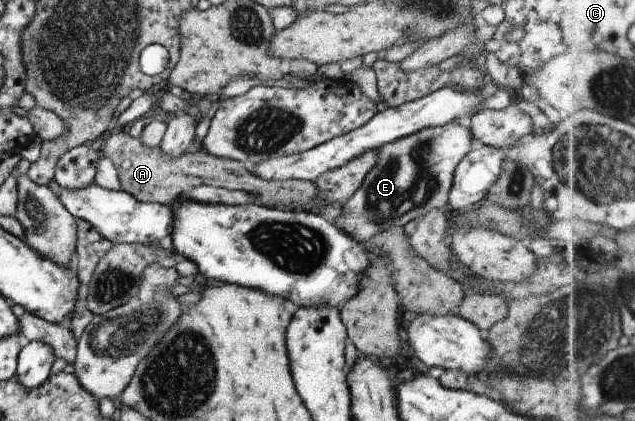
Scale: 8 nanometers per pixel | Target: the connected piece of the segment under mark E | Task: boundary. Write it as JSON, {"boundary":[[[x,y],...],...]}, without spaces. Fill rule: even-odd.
{"boundary":[[[452,121],[443,126],[421,129],[383,145],[378,163],[341,207],[334,225],[359,244],[367,246],[368,241],[380,232],[402,228],[415,217],[433,209],[443,210],[449,201],[456,166],[470,151],[473,141],[466,122]]]}

